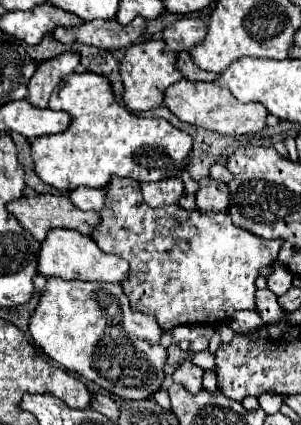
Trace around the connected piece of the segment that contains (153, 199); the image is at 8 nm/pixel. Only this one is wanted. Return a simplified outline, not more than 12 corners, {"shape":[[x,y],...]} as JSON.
{"shape":[[180,178],[142,184],[148,206],[178,204],[184,196]]}

